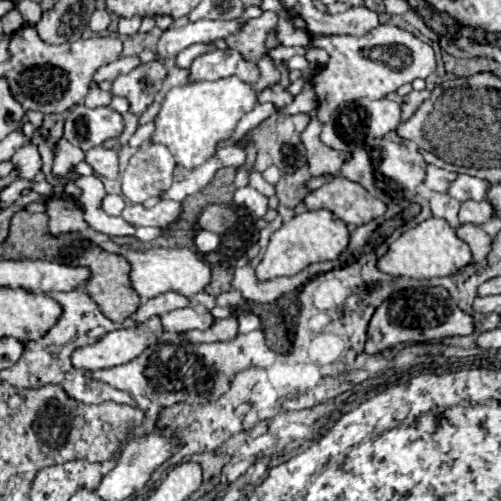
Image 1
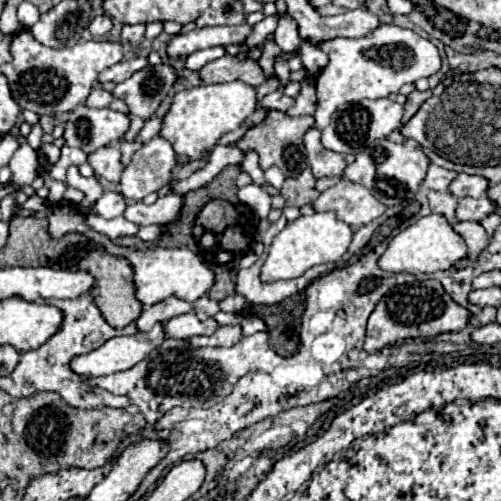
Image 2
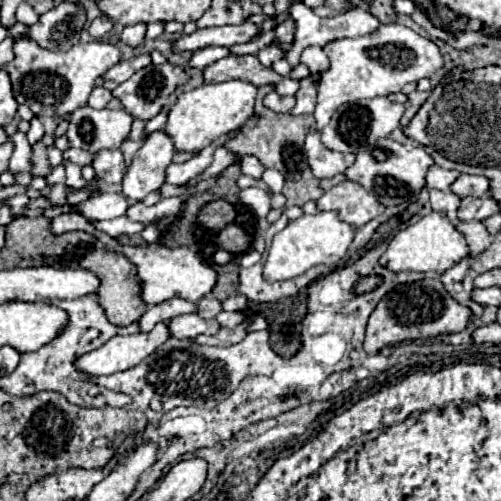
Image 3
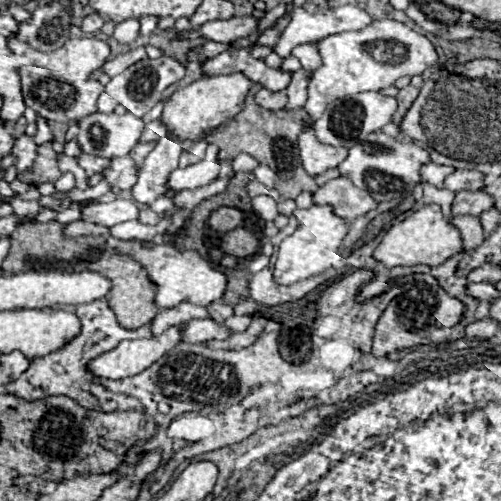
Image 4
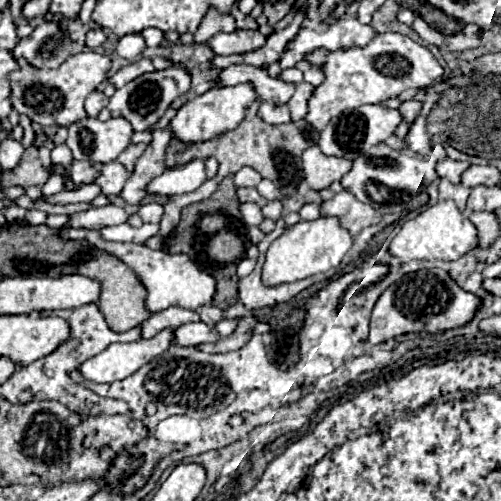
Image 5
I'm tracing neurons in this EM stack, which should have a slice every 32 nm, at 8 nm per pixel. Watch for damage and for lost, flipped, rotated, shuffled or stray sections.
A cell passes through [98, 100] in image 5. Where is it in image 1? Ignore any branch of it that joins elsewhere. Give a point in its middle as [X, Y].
[98, 98]

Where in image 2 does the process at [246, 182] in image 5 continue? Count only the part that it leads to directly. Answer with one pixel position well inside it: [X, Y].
[251, 165]

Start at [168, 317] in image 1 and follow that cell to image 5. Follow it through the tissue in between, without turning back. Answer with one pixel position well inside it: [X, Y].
[195, 334]

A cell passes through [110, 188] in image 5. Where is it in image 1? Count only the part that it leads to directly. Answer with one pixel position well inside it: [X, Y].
[104, 163]

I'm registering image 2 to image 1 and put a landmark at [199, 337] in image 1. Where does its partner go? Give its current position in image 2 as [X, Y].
[199, 343]

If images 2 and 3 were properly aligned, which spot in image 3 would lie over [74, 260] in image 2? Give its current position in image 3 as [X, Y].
[74, 260]

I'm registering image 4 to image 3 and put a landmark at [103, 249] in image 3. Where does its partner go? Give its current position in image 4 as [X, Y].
[111, 254]

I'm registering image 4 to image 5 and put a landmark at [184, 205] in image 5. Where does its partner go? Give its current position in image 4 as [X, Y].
[197, 201]

